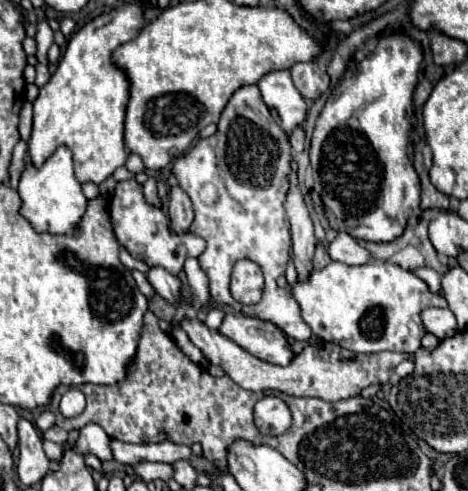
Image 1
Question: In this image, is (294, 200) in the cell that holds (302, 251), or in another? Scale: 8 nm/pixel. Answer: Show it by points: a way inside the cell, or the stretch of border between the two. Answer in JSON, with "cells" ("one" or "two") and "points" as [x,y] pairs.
{"cells":"one","points":[[305,238]]}

